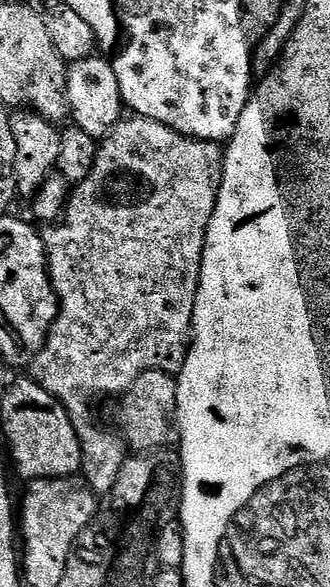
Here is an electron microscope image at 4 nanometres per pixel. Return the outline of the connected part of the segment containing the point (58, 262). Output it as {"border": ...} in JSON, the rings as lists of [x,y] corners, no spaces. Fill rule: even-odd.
{"border":[[[136,114],[128,118],[122,118],[113,131],[100,141],[95,166],[91,166],[91,174],[83,178],[69,193],[69,203],[65,205],[65,215],[60,221],[46,227],[41,232],[41,241],[45,244],[45,254],[49,265],[49,281],[53,284],[53,293],[57,296],[57,317],[51,326],[49,336],[45,340],[43,350],[33,359],[31,365],[31,379],[51,398],[58,400],[67,410],[71,422],[75,426],[75,434],[81,443],[81,471],[80,475],[89,483],[89,489],[98,494],[107,494],[119,482],[119,472],[123,470],[127,459],[127,445],[124,436],[116,431],[108,432],[97,425],[97,416],[93,413],[93,403],[100,396],[117,396],[128,392],[129,387],[139,378],[139,374],[147,374],[147,370],[159,370],[160,372],[180,372],[189,353],[191,337],[193,335],[193,311],[197,301],[197,287],[201,277],[201,263],[203,262],[203,250],[207,230],[211,222],[211,214],[217,205],[221,179],[223,178],[223,166],[225,154],[220,143],[211,140],[193,140],[190,136],[179,134],[163,122],[155,122],[146,116]]]}

